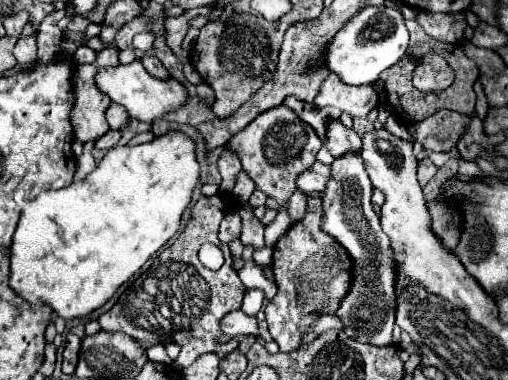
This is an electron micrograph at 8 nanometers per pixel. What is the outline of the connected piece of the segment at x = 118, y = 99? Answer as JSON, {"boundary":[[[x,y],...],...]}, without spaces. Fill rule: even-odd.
{"boundary":[[[136,59],[130,65],[122,65],[122,73],[124,73],[124,81],[120,77],[120,67],[102,69],[96,75],[96,85],[98,85],[100,91],[108,93],[108,97],[114,103],[124,105],[128,109],[128,113],[130,113],[132,119],[138,119],[138,121],[144,121],[144,123],[158,121],[162,117],[166,117],[168,113],[174,113],[180,107],[184,107],[188,103],[188,99],[190,99],[186,87],[178,79],[174,79],[174,77],[168,77],[168,79],[156,79],[156,77],[152,77],[144,69],[144,65],[140,63],[140,59]]]}

